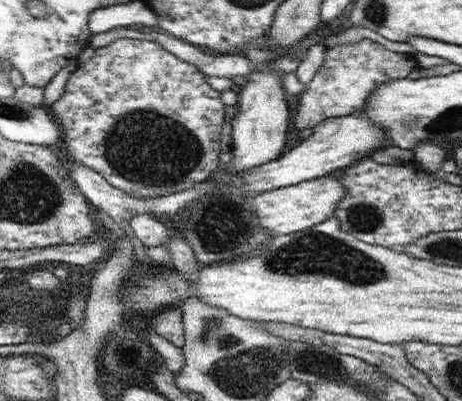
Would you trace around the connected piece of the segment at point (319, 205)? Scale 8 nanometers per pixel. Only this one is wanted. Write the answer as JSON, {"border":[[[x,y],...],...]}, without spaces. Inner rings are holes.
{"border":[[[321,176],[292,186],[261,192],[252,199],[252,202],[253,210],[257,210],[257,218],[261,220],[261,226],[272,237],[319,226],[326,218],[334,215],[337,203],[343,195],[345,186],[341,185],[339,178]]]}

